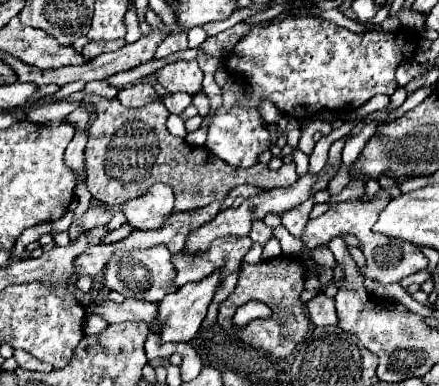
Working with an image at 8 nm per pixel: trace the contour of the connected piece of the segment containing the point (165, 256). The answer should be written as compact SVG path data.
M163 245L146 250L117 251L105 269L105 285L109 289L119 291L125 297L155 301L155 303L159 303L165 295L177 291L177 287L173 285L173 277L175 269L171 263L171 253Z

